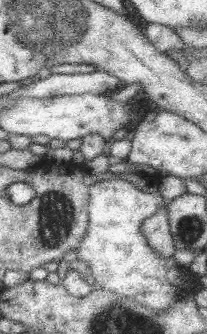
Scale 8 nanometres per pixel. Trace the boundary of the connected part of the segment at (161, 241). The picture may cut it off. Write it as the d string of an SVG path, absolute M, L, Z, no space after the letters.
M163 208L156 216L147 219L143 224L143 232L155 251L164 258L172 258L179 249L172 232L169 208Z

